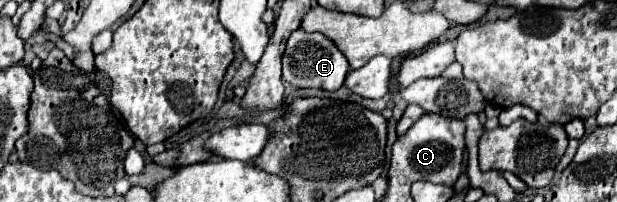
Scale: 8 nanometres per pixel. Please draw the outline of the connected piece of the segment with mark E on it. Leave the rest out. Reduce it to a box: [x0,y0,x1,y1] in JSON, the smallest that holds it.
[283,30,349,90]

